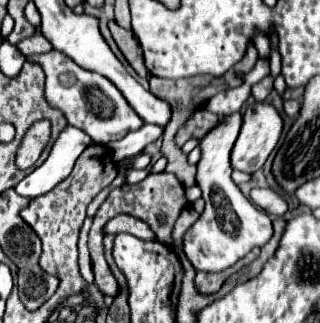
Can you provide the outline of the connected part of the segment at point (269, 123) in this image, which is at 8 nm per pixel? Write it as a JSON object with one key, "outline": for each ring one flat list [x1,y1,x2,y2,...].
{"outline":[[255,103,243,115,243,127,231,153,231,165,237,171,255,173,275,151,283,133,283,119,269,103]]}

